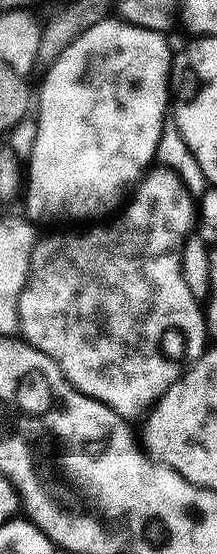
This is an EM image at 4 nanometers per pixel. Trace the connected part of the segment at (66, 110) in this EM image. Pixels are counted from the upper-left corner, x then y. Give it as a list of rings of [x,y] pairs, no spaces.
[[[106,17],[87,29],[73,44],[67,46],[59,59],[51,65],[48,71],[44,72],[42,79],[45,80],[41,83],[41,108],[38,111],[36,108],[35,111],[38,136],[35,139],[33,152],[27,158],[28,183],[23,191],[26,211],[24,214],[30,220],[85,219],[81,221],[97,221],[102,217],[112,216],[126,202],[127,192],[131,185],[136,184],[158,154],[157,146],[160,145],[161,135],[167,124],[167,112],[171,107],[171,72],[175,55],[172,50],[169,52],[169,43],[165,38],[166,36],[160,31],[152,31],[139,25],[126,23],[120,17]]]

